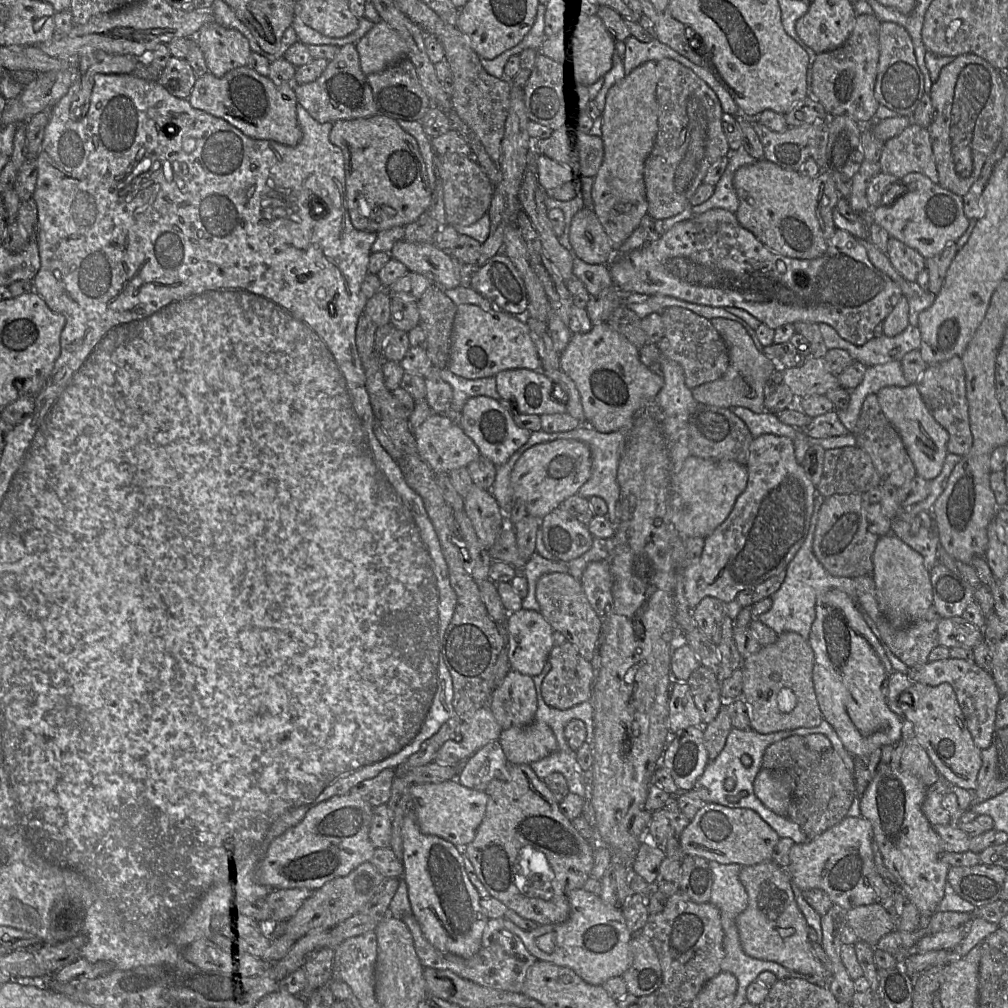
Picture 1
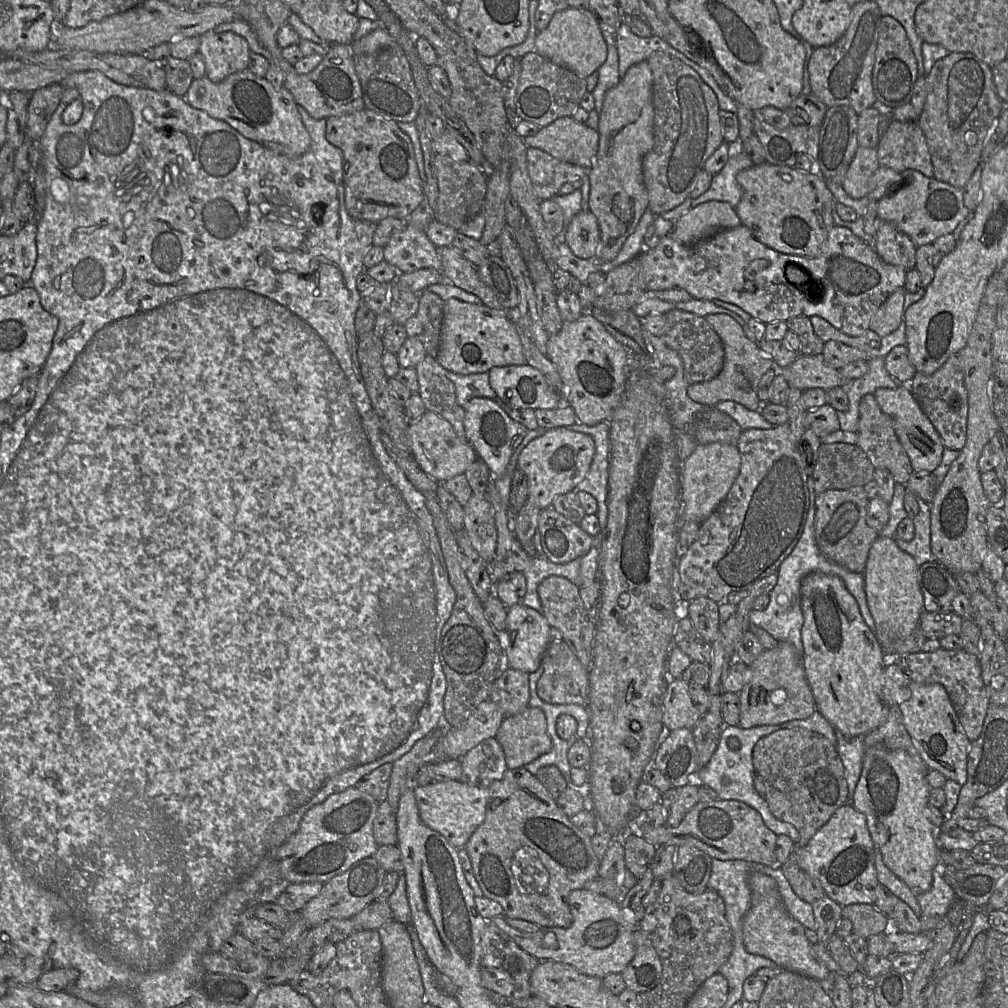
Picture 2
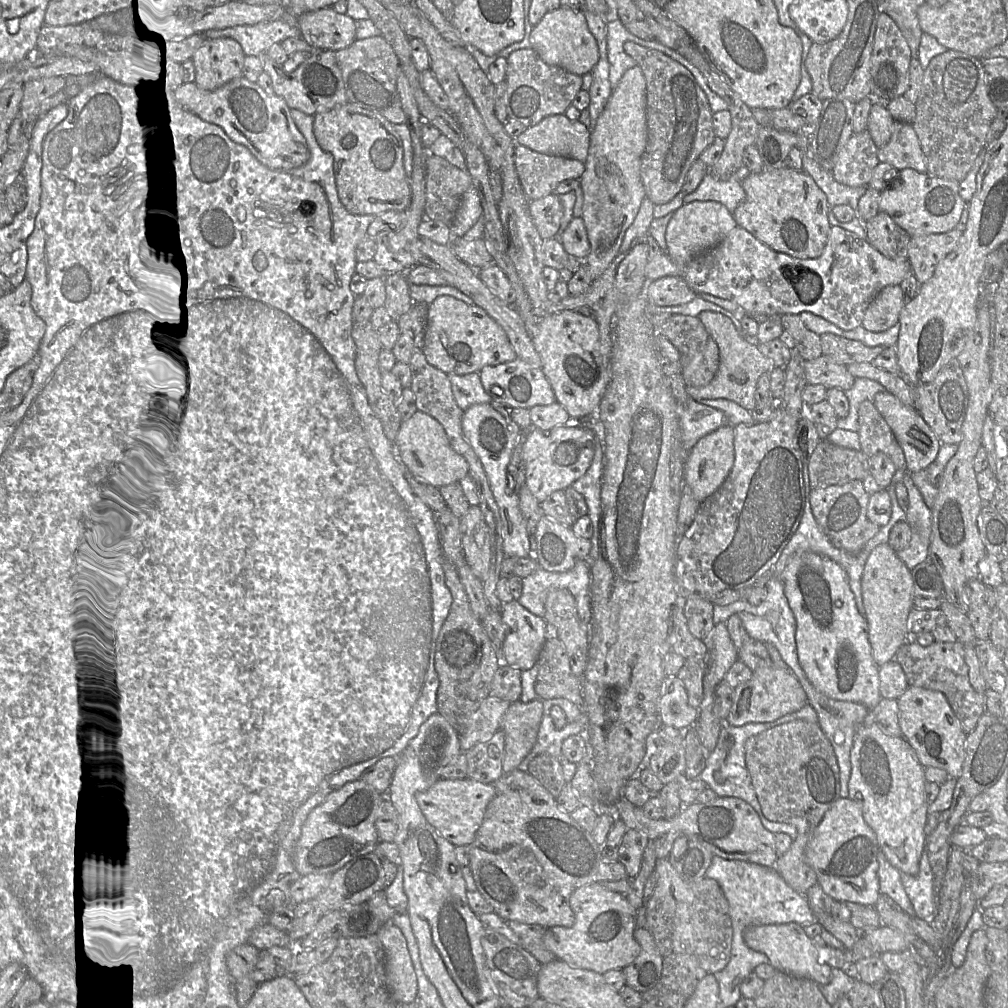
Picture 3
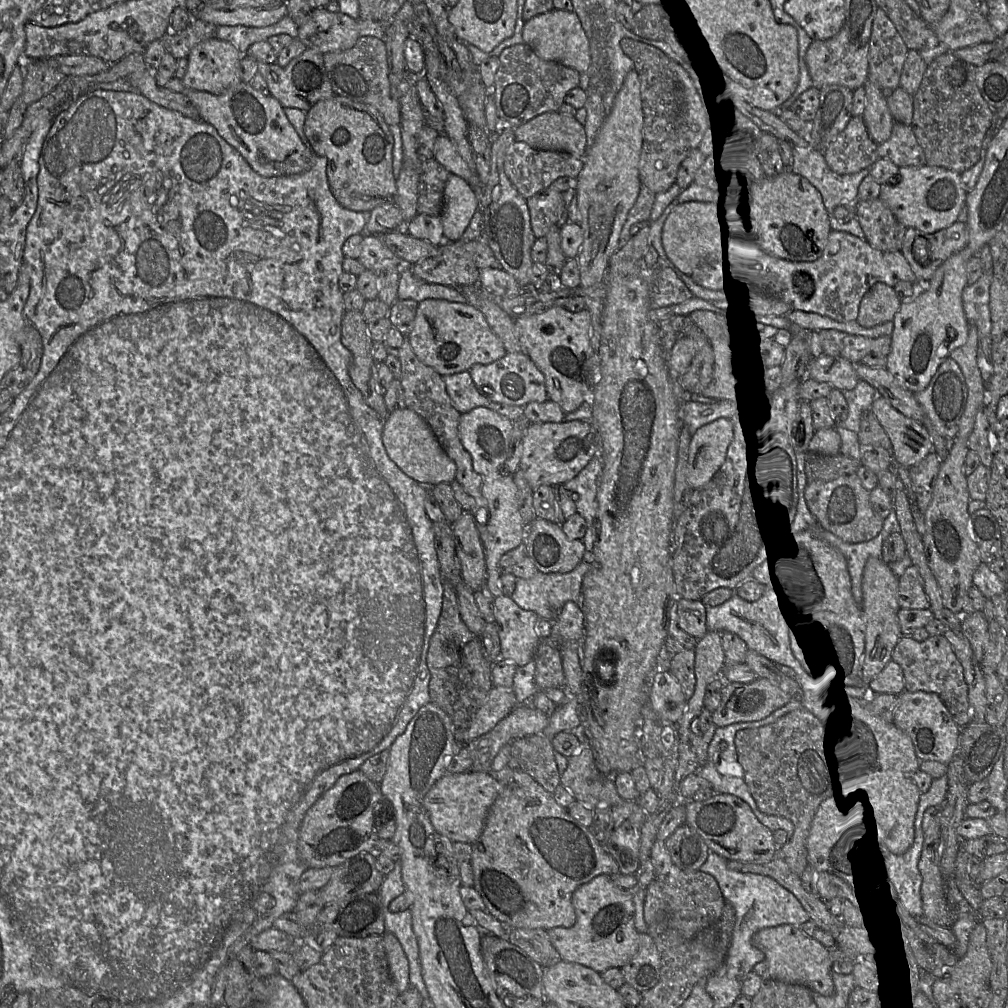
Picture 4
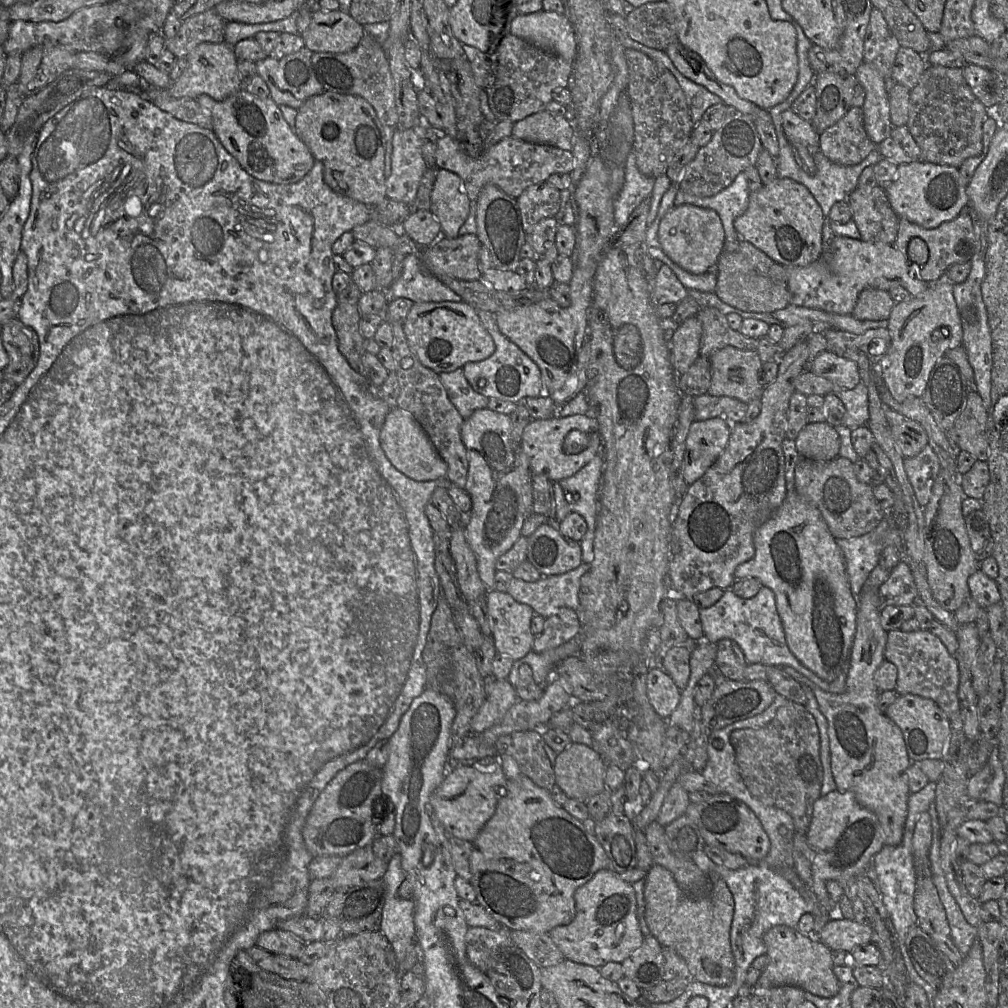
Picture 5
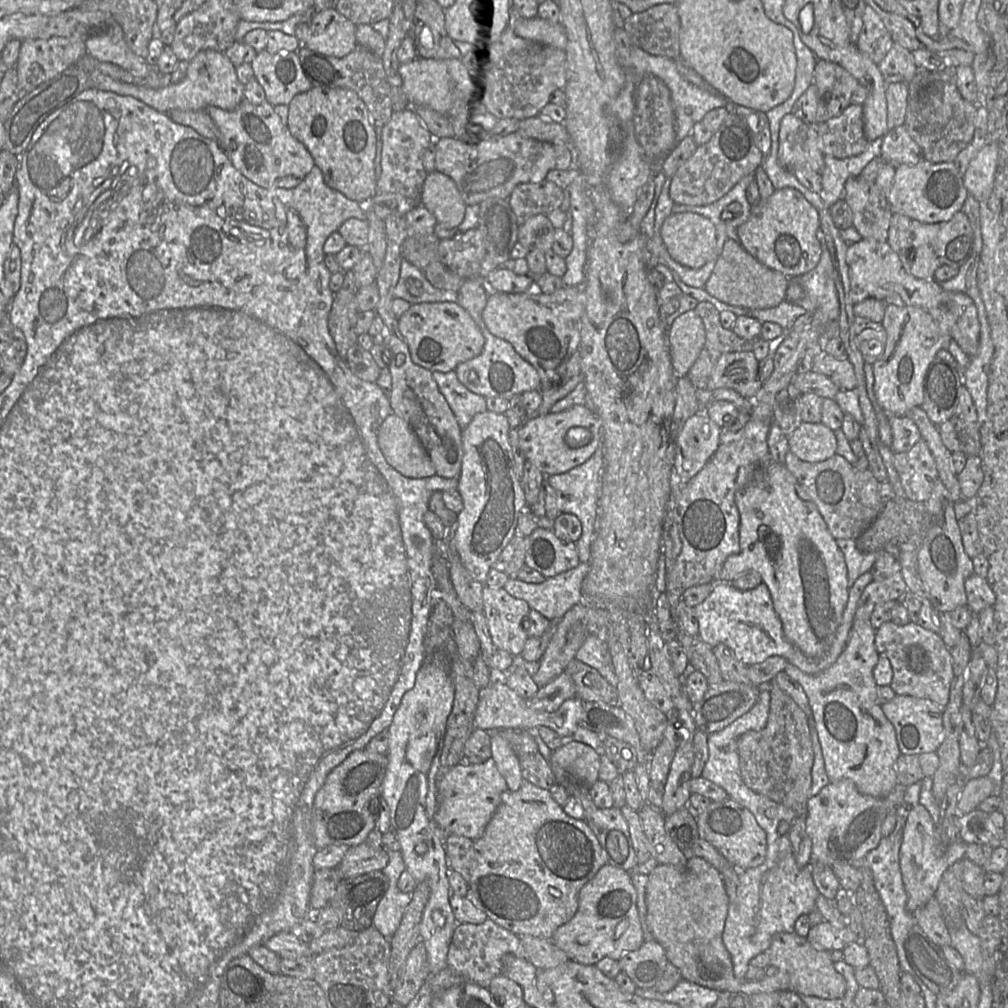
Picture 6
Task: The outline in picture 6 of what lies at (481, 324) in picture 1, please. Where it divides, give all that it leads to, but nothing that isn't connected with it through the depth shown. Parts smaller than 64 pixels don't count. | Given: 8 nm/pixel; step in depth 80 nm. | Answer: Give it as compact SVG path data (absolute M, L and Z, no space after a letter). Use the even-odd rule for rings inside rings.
M457 302L412 304L398 318L398 329L408 345L412 361L432 372L455 370L461 362L478 356L485 343L472 316Z

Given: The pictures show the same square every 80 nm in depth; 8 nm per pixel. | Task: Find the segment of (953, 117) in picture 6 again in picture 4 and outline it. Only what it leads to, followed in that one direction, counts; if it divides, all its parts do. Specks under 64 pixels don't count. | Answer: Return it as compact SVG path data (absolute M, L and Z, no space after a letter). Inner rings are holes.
M952 52L944 53L928 65L913 96L911 126L928 166L943 167L961 174L980 158L982 143L993 129L995 111L983 98L975 82L975 67Z

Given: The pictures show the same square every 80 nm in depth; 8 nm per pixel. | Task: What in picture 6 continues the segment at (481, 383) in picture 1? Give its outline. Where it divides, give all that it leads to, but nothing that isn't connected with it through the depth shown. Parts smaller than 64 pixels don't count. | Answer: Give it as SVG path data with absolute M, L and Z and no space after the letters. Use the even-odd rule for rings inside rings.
M455 371L432 372L438 388L463 430L477 413L487 410L486 398L468 390L457 378Z

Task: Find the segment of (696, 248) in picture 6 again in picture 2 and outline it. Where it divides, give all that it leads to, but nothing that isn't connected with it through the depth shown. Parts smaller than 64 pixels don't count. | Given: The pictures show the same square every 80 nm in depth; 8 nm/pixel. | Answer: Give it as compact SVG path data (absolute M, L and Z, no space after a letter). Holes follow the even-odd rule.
M709 201L691 208L675 223L670 233L672 238L683 244L692 245L713 236L723 229L732 229L741 225L740 220L726 202Z

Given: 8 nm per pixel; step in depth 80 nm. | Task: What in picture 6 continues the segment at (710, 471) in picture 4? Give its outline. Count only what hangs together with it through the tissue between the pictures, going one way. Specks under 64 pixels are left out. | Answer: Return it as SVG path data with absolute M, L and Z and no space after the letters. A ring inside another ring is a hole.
M703 411L685 422L674 441L673 469L678 482L688 482L712 458L721 444L721 431Z

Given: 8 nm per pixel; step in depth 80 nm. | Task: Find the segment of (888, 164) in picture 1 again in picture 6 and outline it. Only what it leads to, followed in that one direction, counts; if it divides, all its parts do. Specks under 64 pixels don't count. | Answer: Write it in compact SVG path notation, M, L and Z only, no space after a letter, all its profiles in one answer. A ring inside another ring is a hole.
M905 124L889 130L883 137L881 157L893 165L915 165L925 160L921 147L910 136Z

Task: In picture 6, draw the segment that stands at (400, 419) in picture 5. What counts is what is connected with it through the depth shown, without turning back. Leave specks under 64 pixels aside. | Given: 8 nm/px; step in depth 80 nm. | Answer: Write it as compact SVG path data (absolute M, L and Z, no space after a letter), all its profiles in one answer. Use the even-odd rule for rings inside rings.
M395 413L388 415L382 422L378 430L378 445L388 464L403 476L427 478L436 474L429 455L414 431L403 418Z

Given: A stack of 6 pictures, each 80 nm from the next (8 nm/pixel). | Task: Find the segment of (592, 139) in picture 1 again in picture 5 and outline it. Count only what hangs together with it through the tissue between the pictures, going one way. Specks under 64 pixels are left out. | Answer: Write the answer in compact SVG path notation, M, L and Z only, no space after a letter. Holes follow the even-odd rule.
M541 111L514 123L512 137L533 144L545 144L572 151L575 135L573 122L563 116Z

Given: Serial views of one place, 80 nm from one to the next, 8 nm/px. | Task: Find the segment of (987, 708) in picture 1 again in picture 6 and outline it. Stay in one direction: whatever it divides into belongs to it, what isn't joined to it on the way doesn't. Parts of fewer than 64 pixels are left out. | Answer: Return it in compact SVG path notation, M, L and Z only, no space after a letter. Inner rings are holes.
M889 621L876 629L875 647L879 655L885 655L891 663L893 679L890 686L896 695L929 699L945 708L954 677L953 658L937 633L917 623L899 625Z

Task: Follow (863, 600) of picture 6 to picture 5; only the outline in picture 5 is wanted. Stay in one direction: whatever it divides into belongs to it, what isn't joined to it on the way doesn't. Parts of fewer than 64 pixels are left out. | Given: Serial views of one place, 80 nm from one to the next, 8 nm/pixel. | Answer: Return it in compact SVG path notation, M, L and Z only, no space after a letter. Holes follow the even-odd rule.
M902 559L878 588L882 605L913 605L918 599L914 576L907 560Z

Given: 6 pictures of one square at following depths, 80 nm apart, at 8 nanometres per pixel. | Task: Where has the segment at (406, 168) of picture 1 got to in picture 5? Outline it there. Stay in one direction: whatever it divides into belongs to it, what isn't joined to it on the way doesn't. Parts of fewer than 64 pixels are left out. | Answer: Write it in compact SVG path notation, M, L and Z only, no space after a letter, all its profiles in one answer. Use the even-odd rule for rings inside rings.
M323 92L308 98L298 109L295 134L304 142L315 160L323 163L324 181L335 192L367 206L386 197L386 179L391 172L391 141L385 145L384 126L373 107L363 98Z

